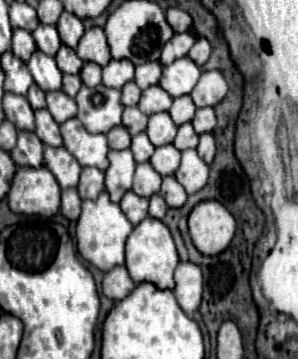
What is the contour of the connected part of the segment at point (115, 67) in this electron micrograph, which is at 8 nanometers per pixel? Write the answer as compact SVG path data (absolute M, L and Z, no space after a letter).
M110 61L104 69L102 69L102 85L106 87L116 87L122 89L128 81L134 79L134 63L132 61Z

